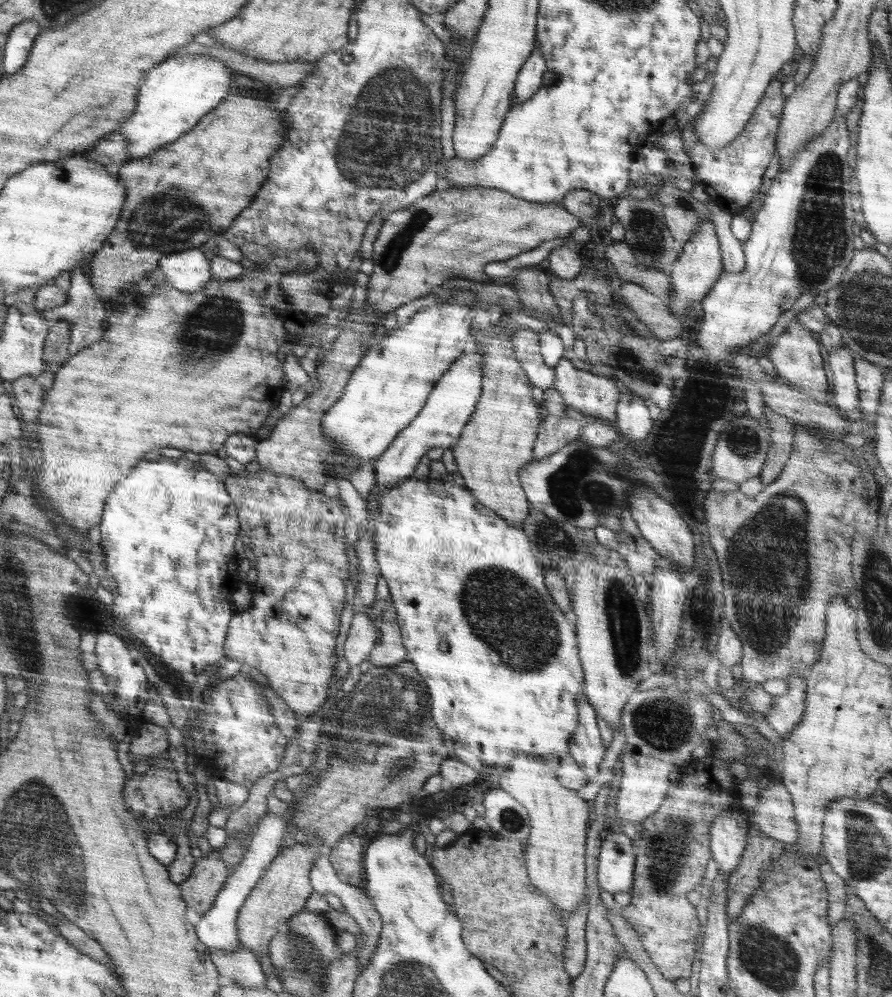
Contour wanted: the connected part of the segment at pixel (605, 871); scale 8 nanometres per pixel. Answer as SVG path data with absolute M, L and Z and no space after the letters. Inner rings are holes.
M608 829L603 833L598 854L599 886L614 895L633 889L635 854L631 838L619 829Z

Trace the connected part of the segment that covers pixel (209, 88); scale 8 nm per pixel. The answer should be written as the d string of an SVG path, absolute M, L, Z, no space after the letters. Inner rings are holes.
M184 55L179 57L170 57L161 62L156 68L151 68L146 73L142 81L141 88L137 92L137 107L124 122L119 124L119 133L127 140L127 153L129 159L141 159L150 155L152 150L173 143L180 139L184 132L188 132L192 126L198 124L202 116L216 108L224 100L224 96L230 90L232 84L232 70L229 66L224 66L222 61L214 58L212 55Z

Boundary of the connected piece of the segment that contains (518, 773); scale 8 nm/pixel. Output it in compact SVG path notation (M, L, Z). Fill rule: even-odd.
M518 754L517 759L504 769L501 788L509 796L512 796L529 814L530 834L523 843L529 879L539 891L547 896L547 899L550 899L553 906L561 912L562 918L566 920L569 914L587 898L585 844L589 805L576 794L576 791L558 784L559 780L555 770L550 766L546 766L540 758L541 756Z

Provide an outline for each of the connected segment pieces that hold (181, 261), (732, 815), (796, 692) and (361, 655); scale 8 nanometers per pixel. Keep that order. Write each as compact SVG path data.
M198 248L162 256L159 270L166 281L182 292L194 292L212 283L210 262Z
M732 808L724 811L720 816L716 817L709 828L709 849L711 850L711 856L718 864L719 872L726 874L727 878L729 874L732 874L736 870L736 866L740 864L740 858L742 858L742 851L746 846L748 830L748 817L741 811L741 808Z
M790 675L784 679L789 684L786 694L773 696L771 709L765 714L766 721L782 738L790 736L802 722L807 687L804 676Z
M372 605L366 607L363 611L357 612L351 621L351 627L344 645L344 658L348 662L349 666L359 666L360 663L364 663L369 658L370 653L377 644L377 640L380 638L380 632L376 625L369 618L369 609Z

